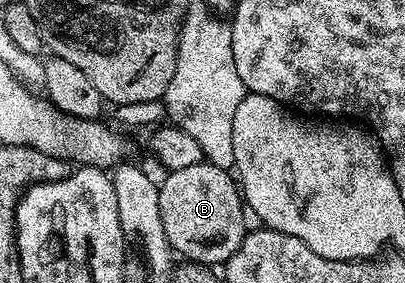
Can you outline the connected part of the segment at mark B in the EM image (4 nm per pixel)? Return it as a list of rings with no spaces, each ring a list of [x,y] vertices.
[[[203,162],[190,165],[187,169],[168,171],[163,183],[159,184],[158,209],[162,213],[162,227],[166,229],[166,237],[170,241],[173,252],[177,256],[185,255],[185,260],[203,265],[223,265],[228,258],[242,245],[246,234],[244,215],[246,204],[237,180],[223,167],[215,167],[213,163]]]

